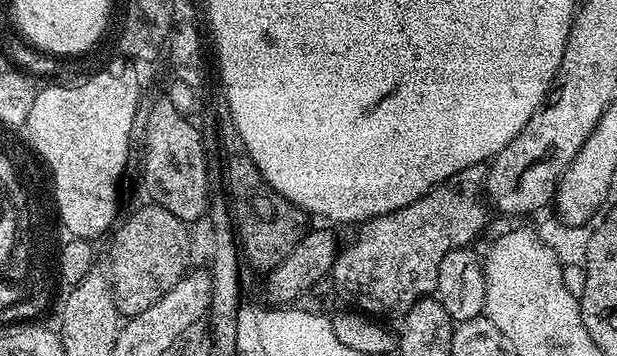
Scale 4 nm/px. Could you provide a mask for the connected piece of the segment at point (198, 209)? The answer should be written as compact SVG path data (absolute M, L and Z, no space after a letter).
M167 98L153 102L144 124L144 188L151 203L170 210L174 218L193 222L210 212L208 152L199 130L188 120Z

